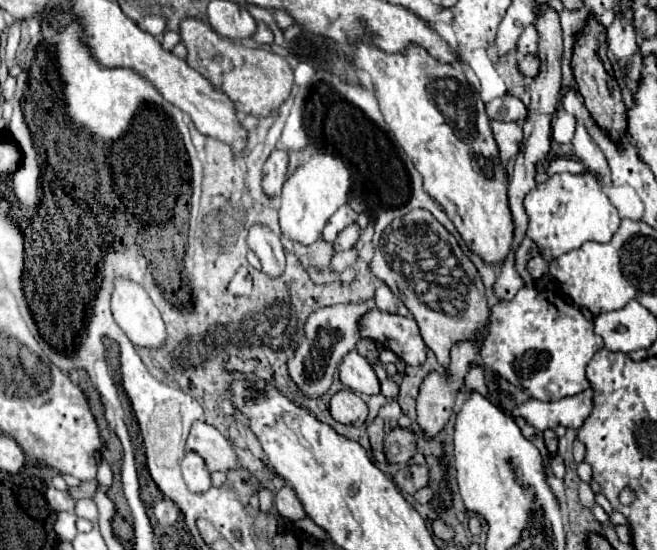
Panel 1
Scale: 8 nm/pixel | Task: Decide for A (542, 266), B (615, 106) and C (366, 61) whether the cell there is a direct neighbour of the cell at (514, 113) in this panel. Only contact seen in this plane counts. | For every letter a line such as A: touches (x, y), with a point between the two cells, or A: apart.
A: apart
B: apart
C: touches (486, 112)

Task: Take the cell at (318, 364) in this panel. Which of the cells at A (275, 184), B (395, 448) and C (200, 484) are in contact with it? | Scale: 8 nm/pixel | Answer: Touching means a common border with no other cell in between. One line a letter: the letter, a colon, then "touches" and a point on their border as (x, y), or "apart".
A: apart
B: apart
C: apart

